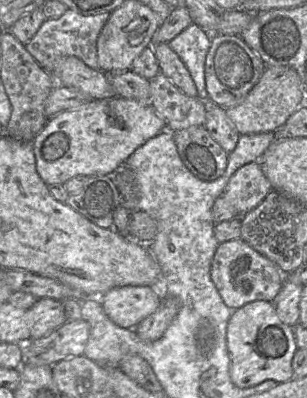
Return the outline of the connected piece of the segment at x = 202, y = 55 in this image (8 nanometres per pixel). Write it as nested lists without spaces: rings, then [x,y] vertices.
[[[192,22],[168,44],[184,63],[196,85],[198,98],[209,101],[205,81],[205,61],[212,36]]]

